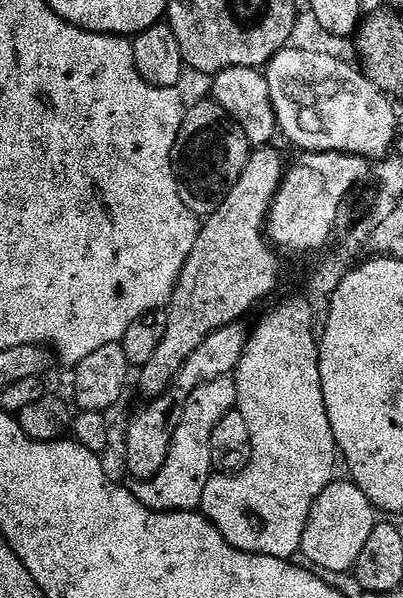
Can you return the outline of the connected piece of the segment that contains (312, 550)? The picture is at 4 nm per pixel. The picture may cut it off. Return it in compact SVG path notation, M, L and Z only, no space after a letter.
M335 480L328 488L324 488L324 492L320 492L320 496L312 504L312 512L308 516L302 537L301 557L306 557L305 561L311 567L319 571L327 570L330 574L353 571L368 536L372 536L374 525L376 511L368 496L360 492L355 482Z

